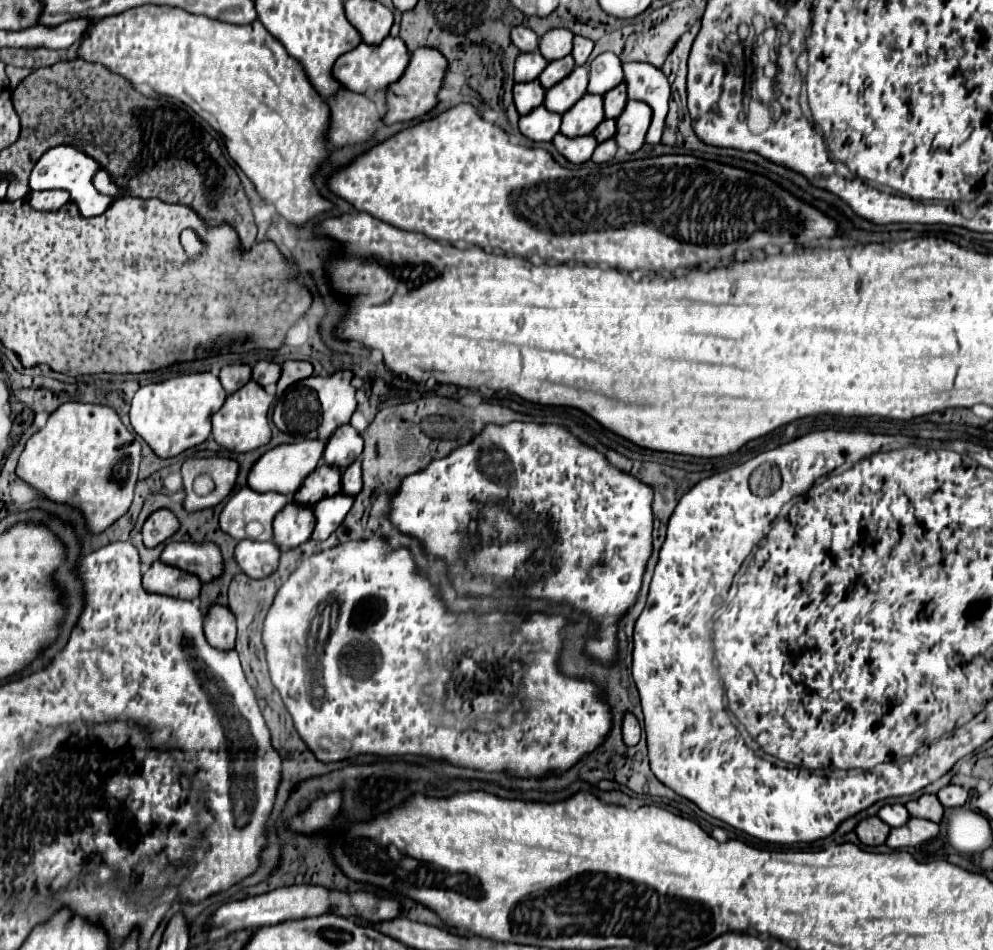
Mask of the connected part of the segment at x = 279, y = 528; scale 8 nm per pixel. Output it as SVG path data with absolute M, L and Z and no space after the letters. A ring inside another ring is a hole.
M289 502L273 520L273 540L279 544L281 550L295 548L311 538L315 526L315 514L313 508L299 506L295 502Z

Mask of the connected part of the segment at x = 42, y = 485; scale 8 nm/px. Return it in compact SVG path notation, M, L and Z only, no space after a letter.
M67 402L59 406L55 414L49 416L45 428L41 428L37 434L31 436L25 450L21 452L15 474L23 482L33 486L39 494L43 494L47 500L77 508L85 518L87 530L91 534L101 534L113 522L117 522L123 514L127 514L127 510L131 508L133 492L137 484L139 454L141 454L139 440L123 426L115 410L99 404Z

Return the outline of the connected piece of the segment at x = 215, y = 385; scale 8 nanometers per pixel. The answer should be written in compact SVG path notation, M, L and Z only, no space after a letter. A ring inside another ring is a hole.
M211 372L177 376L137 390L131 402L131 426L159 458L175 458L181 452L203 444L211 434L211 416L223 406L227 394Z

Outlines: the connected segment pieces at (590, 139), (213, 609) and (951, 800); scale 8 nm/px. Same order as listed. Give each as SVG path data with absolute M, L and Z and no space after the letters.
M557 134L553 138L553 146L557 148L559 154L563 154L571 164L583 164L591 158L597 140L595 136L579 136L579 138L567 138L563 134Z
M211 604L205 614L205 638L217 650L235 648L235 616L227 606Z
M949 784L949 786L945 786L945 788L941 788L941 790L937 792L937 798L941 800L941 804L943 804L945 808L963 806L965 800L967 800L967 796L969 796L967 790L961 788L961 786L955 786L955 784Z

